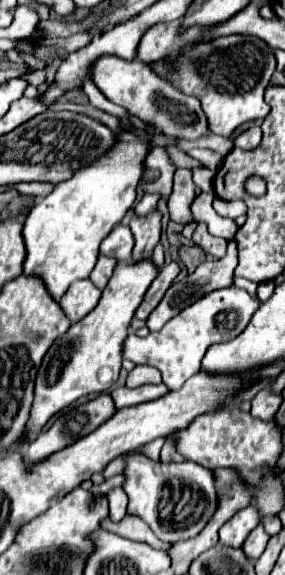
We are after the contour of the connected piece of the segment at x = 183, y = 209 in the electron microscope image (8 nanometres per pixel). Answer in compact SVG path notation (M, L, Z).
M177 169L175 173L175 183L173 183L173 193L169 195L167 207L169 207L169 217L171 221L179 223L179 225L189 225L193 223L193 215L191 215L191 203L193 199L199 195L199 187L195 187L193 177L189 171L181 171Z

